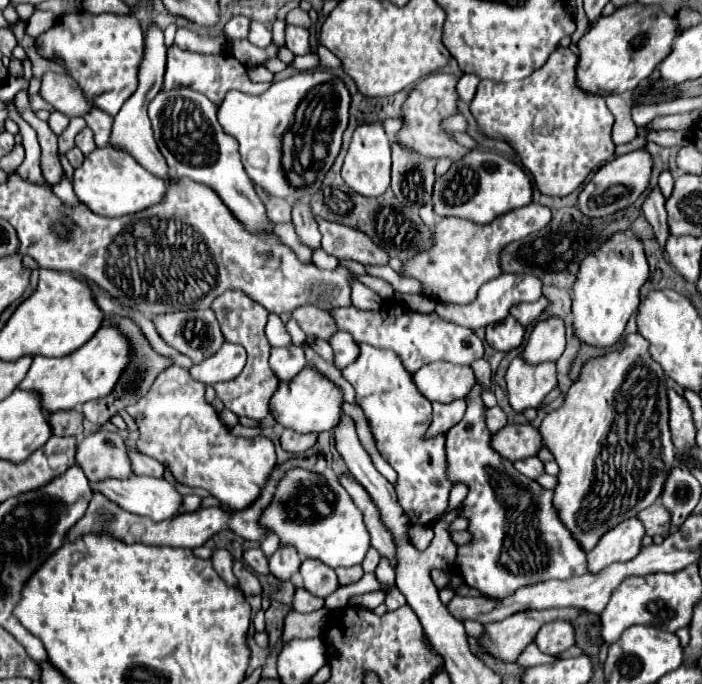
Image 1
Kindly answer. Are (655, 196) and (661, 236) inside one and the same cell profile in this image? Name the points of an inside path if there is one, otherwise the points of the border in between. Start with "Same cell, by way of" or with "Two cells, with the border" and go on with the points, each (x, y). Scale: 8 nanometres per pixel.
Same cell, by way of (662, 220)

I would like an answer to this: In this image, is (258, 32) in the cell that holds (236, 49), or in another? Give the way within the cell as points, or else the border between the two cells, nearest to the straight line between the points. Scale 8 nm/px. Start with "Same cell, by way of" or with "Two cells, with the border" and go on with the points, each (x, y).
Two cells, with the border (247, 38), (252, 44), (254, 44), (254, 46), (257, 46), (258, 48), (267, 48), (272, 43)

